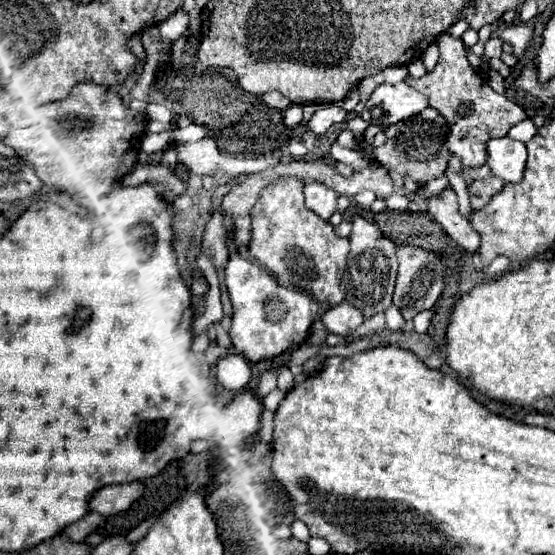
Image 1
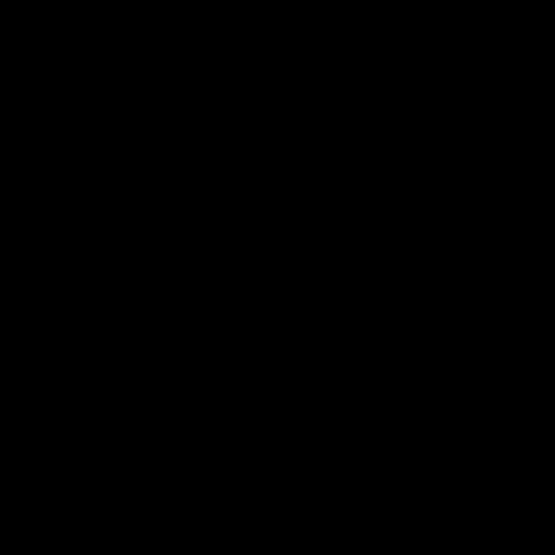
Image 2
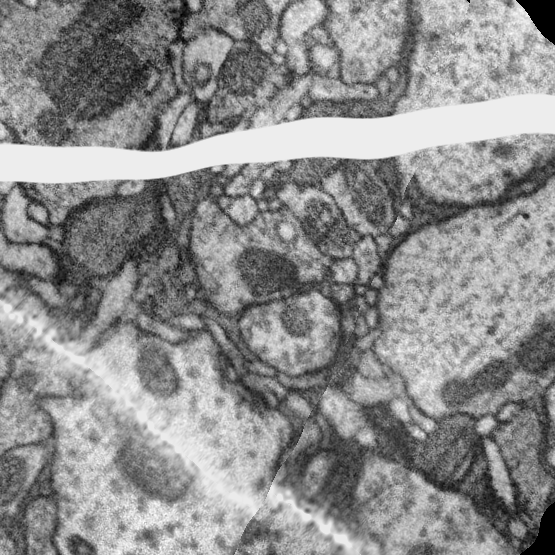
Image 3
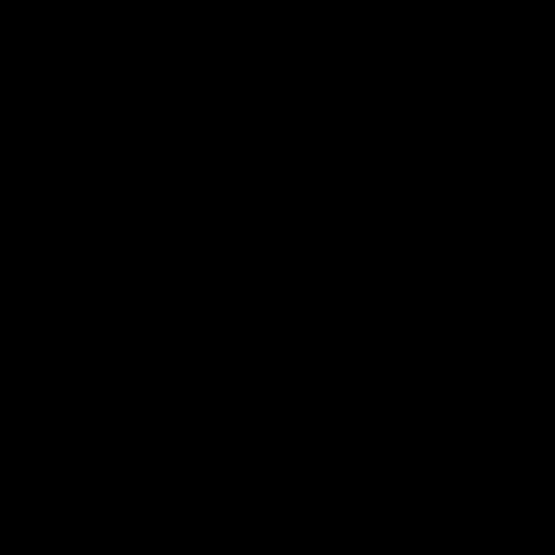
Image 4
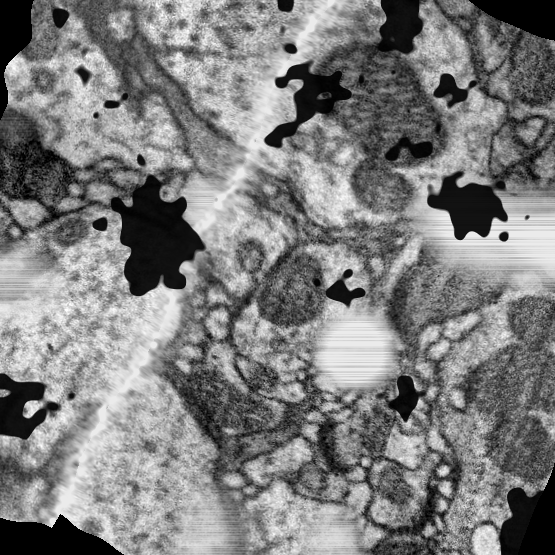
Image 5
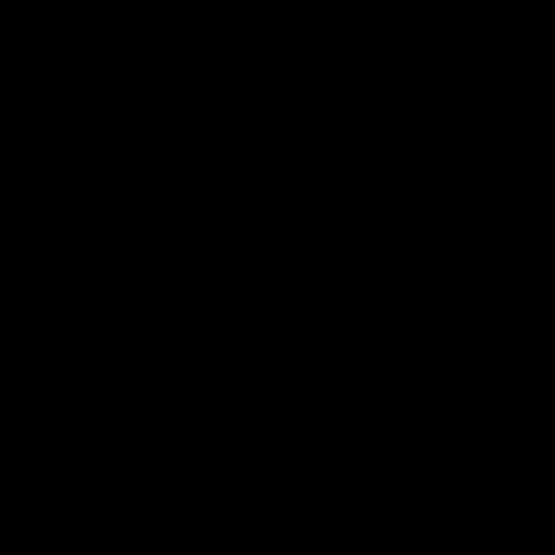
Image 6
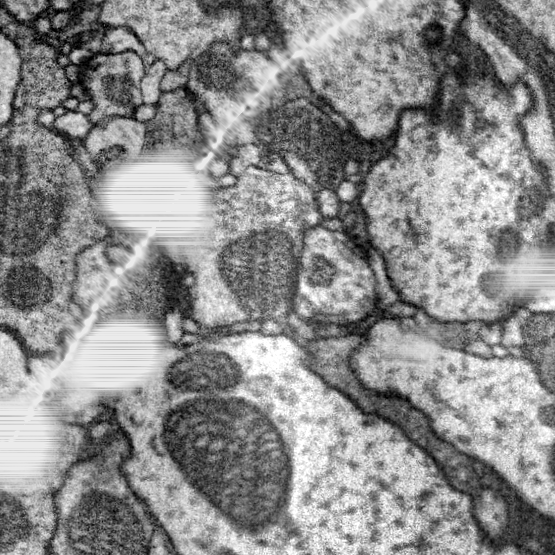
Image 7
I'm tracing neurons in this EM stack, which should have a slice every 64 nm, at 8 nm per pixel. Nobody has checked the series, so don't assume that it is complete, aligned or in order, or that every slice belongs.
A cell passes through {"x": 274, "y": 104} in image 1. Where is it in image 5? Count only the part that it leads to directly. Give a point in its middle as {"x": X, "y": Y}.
{"x": 454, "y": 328}

